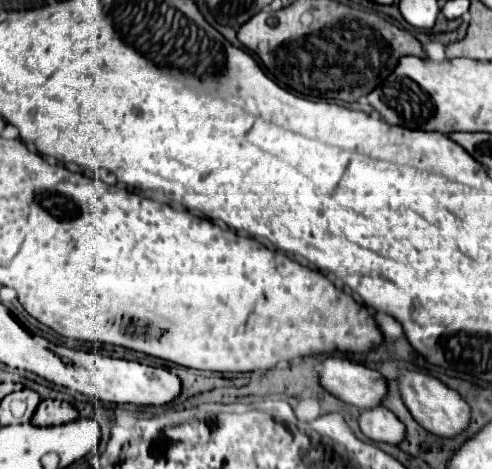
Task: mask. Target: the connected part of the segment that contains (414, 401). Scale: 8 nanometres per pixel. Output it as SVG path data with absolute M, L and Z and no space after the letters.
M399 370L397 376L397 386L401 392L401 398L405 402L405 406L409 408L411 416L429 432L437 434L437 436L455 436L459 434L467 422L469 422L469 406L467 402L449 386L445 386L441 380L425 374L425 372L417 372L417 370Z

